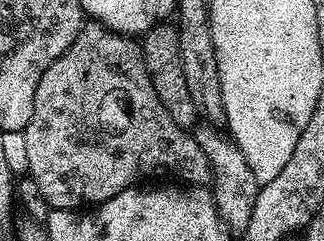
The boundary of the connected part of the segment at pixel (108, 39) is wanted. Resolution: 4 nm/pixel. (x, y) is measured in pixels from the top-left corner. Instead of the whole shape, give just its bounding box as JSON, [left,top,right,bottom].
[21,20,211,210]

